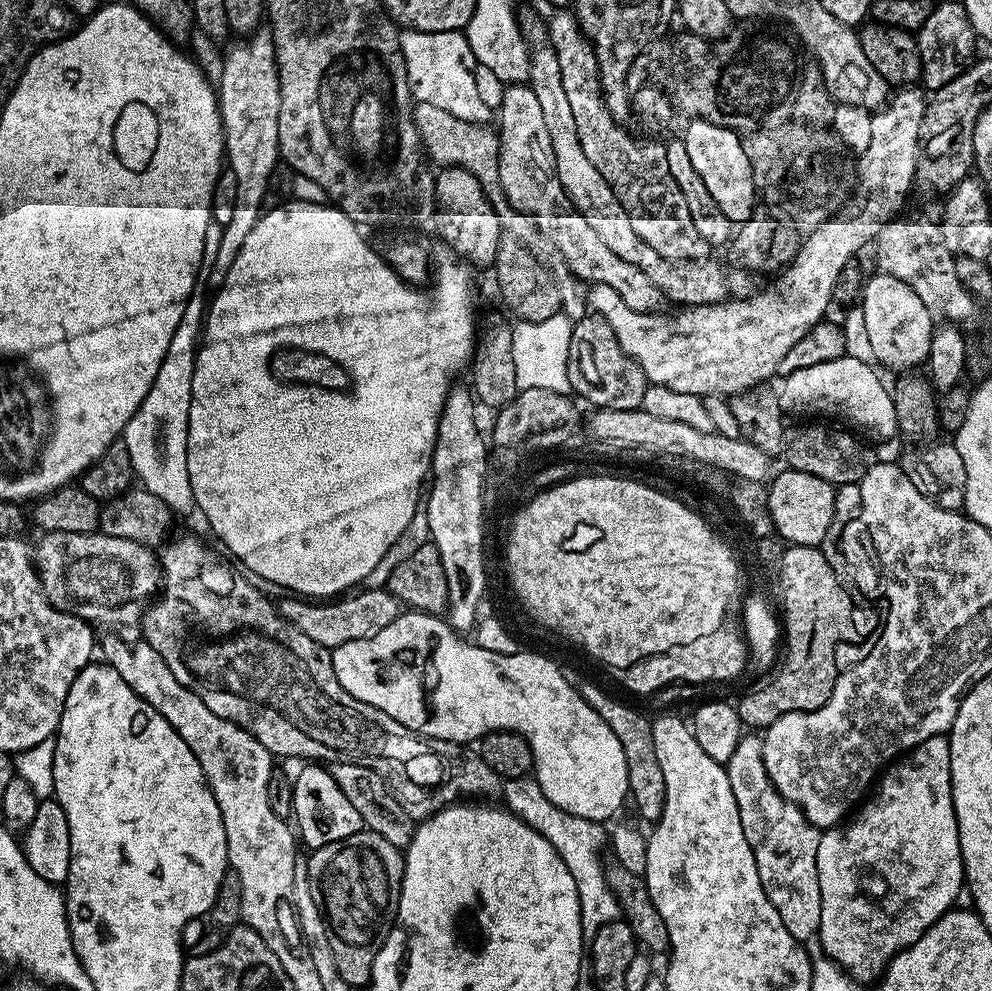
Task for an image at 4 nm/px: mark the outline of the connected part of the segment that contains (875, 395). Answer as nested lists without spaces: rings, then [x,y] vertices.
[[[847,355],[834,358],[834,362],[806,366],[806,370],[794,370],[794,374],[783,377],[784,385],[779,385],[780,409],[785,414],[792,415],[793,412],[800,416],[796,418],[827,418],[849,429],[869,432],[880,440],[888,440],[898,432],[894,402],[889,385],[880,381],[875,370],[877,371],[873,365]]]

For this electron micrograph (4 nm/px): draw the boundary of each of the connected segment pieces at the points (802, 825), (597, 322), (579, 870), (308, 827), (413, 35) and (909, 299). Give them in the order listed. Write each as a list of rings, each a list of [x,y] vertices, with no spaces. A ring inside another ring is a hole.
[[[756,734],[741,736],[734,755],[726,766],[730,778],[730,790],[734,790],[734,802],[738,802],[738,818],[742,818],[742,834],[754,850],[758,866],[758,878],[766,898],[778,910],[782,926],[794,934],[794,938],[806,942],[817,935],[822,922],[822,890],[818,886],[818,842],[821,829],[812,825],[799,806],[791,804],[770,782],[766,774],[766,762],[762,758],[763,739]]]
[[[587,314],[580,321],[573,323],[569,344],[569,386],[573,393],[584,400],[596,404],[597,409],[634,410],[640,408],[643,394],[649,383],[642,366],[614,338],[610,322],[595,314]]]
[[[531,775],[513,780],[503,781],[502,784],[503,807],[516,815],[522,822],[529,824],[566,862],[566,870],[574,877],[574,886],[578,886],[578,902],[580,903],[580,917],[582,918],[582,936],[585,941],[591,942],[594,934],[602,924],[611,920],[621,919],[620,904],[616,896],[608,889],[608,883],[604,881],[605,865],[600,864],[596,855],[606,848],[606,828],[603,823],[578,818],[574,814],[566,814],[538,786],[538,782]],[[605,828],[605,832],[604,832]]]
[[[304,766],[300,773],[295,773],[292,781],[294,790],[294,824],[298,829],[299,839],[308,847],[315,850],[330,842],[338,842],[342,838],[350,838],[364,828],[362,818],[354,806],[350,806],[350,798],[342,794],[338,782],[334,782],[331,771],[324,766]]]
[[[401,31],[400,54],[402,72],[406,77],[406,88],[412,91],[413,101],[430,102],[462,118],[466,122],[488,124],[494,112],[482,102],[474,82],[474,69],[477,63],[470,50],[470,42],[463,31],[454,32],[414,32]]]
[[[869,275],[863,287],[862,305],[866,314],[867,335],[877,365],[900,368],[896,370],[916,370],[927,361],[934,331],[934,316],[910,286],[892,276]]]

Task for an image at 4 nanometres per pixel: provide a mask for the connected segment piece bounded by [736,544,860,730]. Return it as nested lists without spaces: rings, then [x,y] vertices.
[[[794,544],[794,545],[787,545],[779,555],[778,558],[778,565],[780,564],[780,572],[778,574],[778,588],[780,590],[780,598],[782,600],[782,608],[780,604],[780,616],[782,619],[782,630],[784,633],[784,648],[786,644],[786,652],[788,655],[783,658],[782,661],[779,663],[779,666],[773,667],[769,672],[765,675],[761,675],[757,679],[757,686],[744,700],[737,701],[737,712],[739,714],[739,718],[742,724],[747,729],[750,730],[763,730],[768,728],[774,722],[778,720],[782,714],[788,714],[792,712],[808,712],[814,711],[814,709],[819,709],[820,707],[824,706],[826,702],[828,702],[830,698],[830,694],[832,694],[834,690],[834,686],[836,685],[836,680],[840,673],[840,669],[837,666],[837,663],[834,659],[834,653],[837,650],[837,646],[842,642],[846,641],[856,641],[860,638],[860,632],[856,630],[856,622],[854,620],[854,606],[852,604],[853,597],[851,593],[847,590],[847,587],[842,583],[841,577],[835,574],[831,564],[828,562],[825,554],[822,552],[824,551],[821,547],[814,546],[802,546],[801,544]]]

